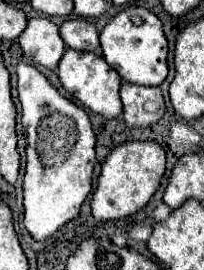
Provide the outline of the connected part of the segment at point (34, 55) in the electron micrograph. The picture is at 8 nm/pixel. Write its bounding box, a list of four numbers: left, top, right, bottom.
[19,18,65,70]

